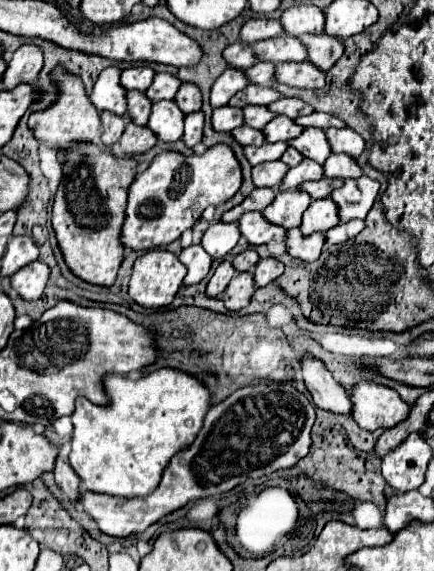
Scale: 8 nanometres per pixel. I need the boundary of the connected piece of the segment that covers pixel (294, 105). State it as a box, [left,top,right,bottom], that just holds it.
[268,98,314,120]

